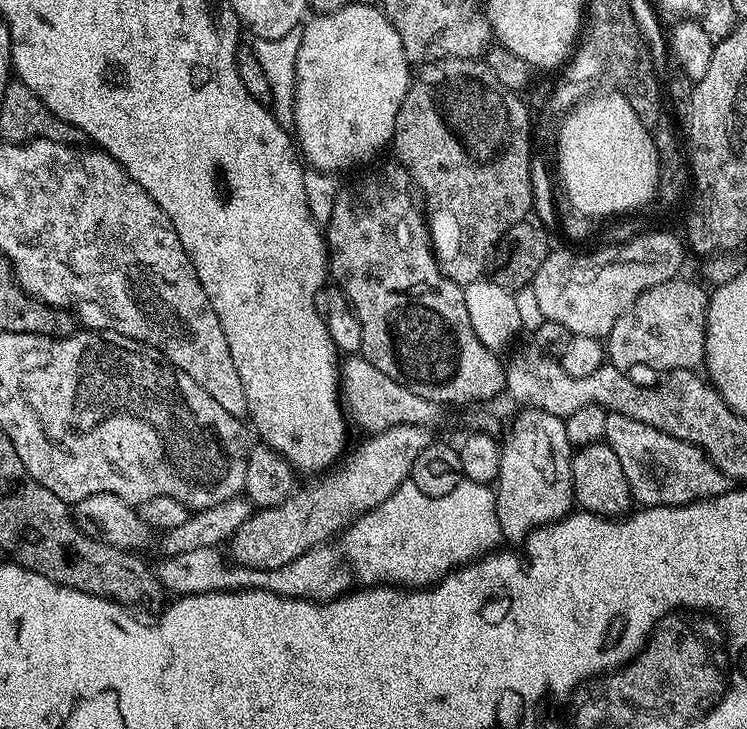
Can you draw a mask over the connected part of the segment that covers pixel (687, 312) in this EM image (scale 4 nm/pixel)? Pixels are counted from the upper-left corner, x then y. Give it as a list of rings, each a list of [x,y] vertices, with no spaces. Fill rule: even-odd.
[[[677,278],[650,286],[650,290],[643,292],[634,306],[614,322],[614,330],[606,337],[607,359],[625,370],[632,370],[635,364],[645,364],[648,368],[657,368],[660,374],[676,368],[699,369],[704,364],[710,295],[709,289],[700,284]]]

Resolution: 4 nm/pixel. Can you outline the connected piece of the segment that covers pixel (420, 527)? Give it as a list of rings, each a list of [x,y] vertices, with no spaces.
[[[409,478],[402,482],[402,486],[398,486],[398,490],[394,494],[390,494],[390,498],[386,498],[386,502],[382,502],[377,508],[370,510],[365,514],[365,516],[359,516],[356,520],[352,521],[352,523],[344,529],[342,535],[335,541],[335,543],[329,542],[321,547],[312,548],[306,554],[294,558],[294,562],[286,562],[286,566],[278,566],[277,568],[244,568],[238,563],[229,562],[226,559],[226,556],[226,561],[224,561],[223,551],[221,551],[220,548],[207,548],[206,550],[190,550],[190,554],[164,556],[163,559],[161,559],[161,564],[158,566],[155,565],[154,571],[157,578],[160,579],[161,589],[163,589],[165,593],[172,592],[171,595],[173,597],[197,596],[198,594],[206,594],[207,592],[238,592],[241,588],[267,588],[269,592],[282,594],[283,596],[293,596],[295,600],[314,600],[323,602],[326,600],[335,600],[336,597],[345,595],[345,593],[353,587],[352,576],[348,573],[348,568],[354,575],[356,575],[356,580],[360,583],[357,585],[360,586],[403,586],[415,589],[426,588],[439,582],[443,576],[448,575],[448,573],[452,572],[454,569],[463,568],[464,565],[480,559],[481,556],[486,556],[489,552],[499,549],[501,544],[502,537],[500,534],[500,527],[498,526],[498,514],[496,513],[496,493],[489,487],[489,485],[464,480],[458,486],[454,486],[454,490],[450,490],[450,494],[427,496],[426,494],[422,494],[422,490],[418,490],[418,486],[414,486],[414,482]]]

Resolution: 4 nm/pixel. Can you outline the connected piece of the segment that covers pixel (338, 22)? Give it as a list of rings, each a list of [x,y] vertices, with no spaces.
[[[353,2],[333,12],[313,15],[303,25],[296,59],[292,123],[299,155],[319,172],[341,174],[347,168],[370,159],[384,147],[387,149],[409,83],[410,61],[404,53],[402,38],[379,7]]]

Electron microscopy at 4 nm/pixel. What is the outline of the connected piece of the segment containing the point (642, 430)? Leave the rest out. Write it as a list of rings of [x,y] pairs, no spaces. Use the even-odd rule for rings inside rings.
[[[609,412],[606,418],[606,434],[603,443],[618,454],[618,462],[622,462],[622,474],[626,474],[626,482],[632,491],[632,499],[637,505],[653,508],[654,506],[678,506],[689,504],[695,500],[714,498],[718,494],[726,494],[730,487],[730,479],[726,473],[705,456],[703,450],[690,442],[682,442],[654,426],[646,426],[646,422],[638,422],[621,412]]]

